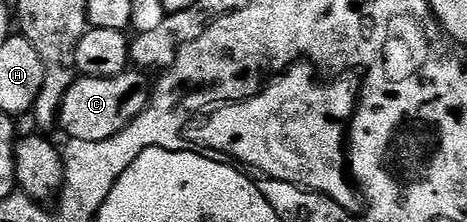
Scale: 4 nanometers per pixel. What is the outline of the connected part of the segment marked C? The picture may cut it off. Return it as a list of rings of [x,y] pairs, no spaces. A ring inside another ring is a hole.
[[[130,68],[124,74],[110,78],[78,77],[71,88],[67,88],[67,96],[63,96],[60,129],[65,129],[72,140],[88,142],[107,140],[123,132],[123,128],[135,121],[149,103],[151,82],[144,76],[146,75],[140,69]]]

